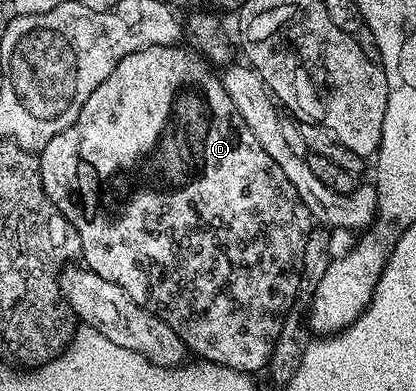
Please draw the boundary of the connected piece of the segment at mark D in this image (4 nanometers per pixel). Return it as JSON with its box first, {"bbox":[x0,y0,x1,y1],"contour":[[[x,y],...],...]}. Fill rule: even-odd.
{"bbox":[39,45,311,373],"contour":[[[155,45],[123,57],[119,65],[115,65],[111,77],[107,77],[107,81],[103,81],[103,85],[99,85],[91,97],[87,97],[77,120],[63,129],[63,133],[51,137],[49,144],[41,148],[39,158],[43,189],[59,213],[63,213],[63,217],[79,233],[81,255],[88,270],[119,285],[119,289],[123,289],[123,293],[127,293],[135,305],[147,309],[152,315],[158,315],[163,322],[171,325],[171,329],[175,329],[175,333],[185,342],[186,348],[192,354],[193,351],[197,354],[194,356],[198,360],[246,373],[264,372],[269,366],[283,321],[294,310],[297,301],[303,249],[311,230],[311,216],[299,193],[295,193],[291,181],[283,177],[283,169],[271,161],[263,145],[259,145],[251,129],[247,129],[214,68],[196,50],[188,49],[185,45]]]}

